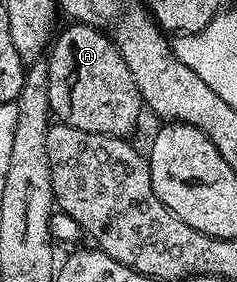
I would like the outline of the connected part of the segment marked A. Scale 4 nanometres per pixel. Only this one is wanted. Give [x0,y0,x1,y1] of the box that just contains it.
[48,22,144,137]

